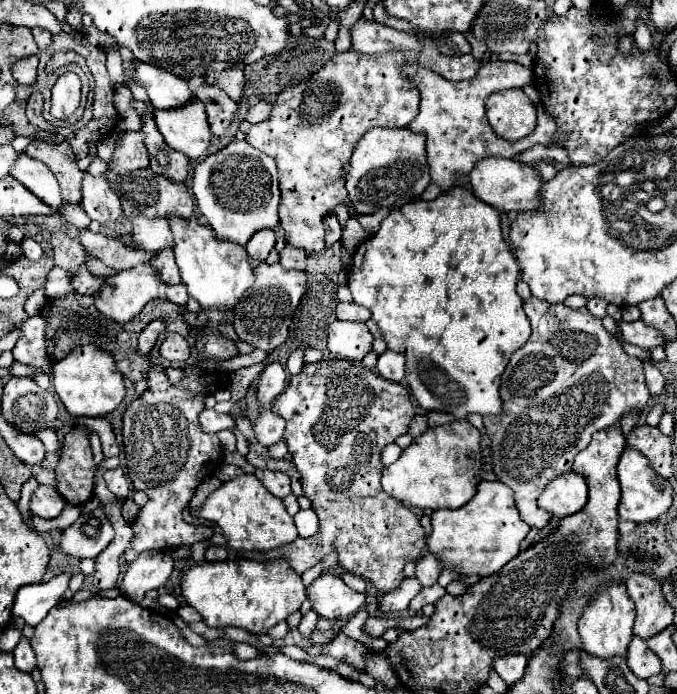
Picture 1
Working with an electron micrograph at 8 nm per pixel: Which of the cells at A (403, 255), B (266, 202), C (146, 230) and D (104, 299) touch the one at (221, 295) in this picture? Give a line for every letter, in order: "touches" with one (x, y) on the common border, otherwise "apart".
A: apart
B: touches (222, 240)
C: touches (172, 233)
D: touches (186, 288)

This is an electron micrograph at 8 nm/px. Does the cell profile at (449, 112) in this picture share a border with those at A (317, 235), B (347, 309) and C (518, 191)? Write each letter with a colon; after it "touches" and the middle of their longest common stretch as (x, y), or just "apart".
A: touches (434, 73)
B: apart
C: touches (487, 157)

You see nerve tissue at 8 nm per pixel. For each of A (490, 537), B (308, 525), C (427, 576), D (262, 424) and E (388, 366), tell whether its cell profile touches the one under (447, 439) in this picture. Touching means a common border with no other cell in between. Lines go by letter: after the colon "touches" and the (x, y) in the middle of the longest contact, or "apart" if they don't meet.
A: touches (461, 505)
B: apart
C: apart
D: apart
E: apart

